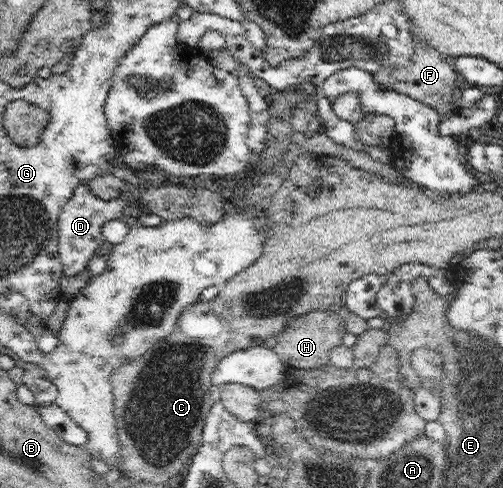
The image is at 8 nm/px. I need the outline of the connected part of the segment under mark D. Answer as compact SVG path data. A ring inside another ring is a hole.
M155 168L144 172L134 171L134 173L143 179L143 184L140 186L135 186L135 184L131 185L130 194L126 196L119 196L110 200L101 199L93 195L89 186L85 183L78 185L74 189L71 199L63 206L62 212L58 217L58 254L62 263L63 276L73 277L73 275L79 275L81 271L85 271L89 261L95 256L95 251L106 242L103 234L101 234L103 225L107 221L111 221L111 219L120 219L123 209L125 209L131 199L137 200L139 193L143 189L167 185L170 180L169 175L163 173L163 170L157 170Z

